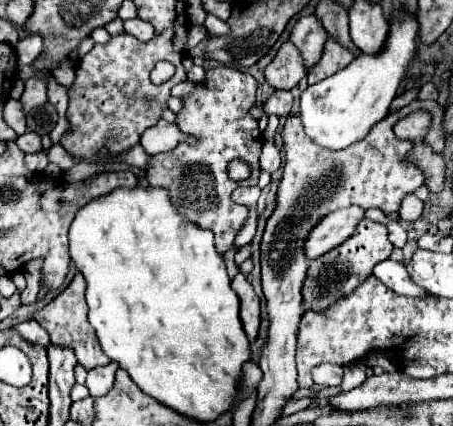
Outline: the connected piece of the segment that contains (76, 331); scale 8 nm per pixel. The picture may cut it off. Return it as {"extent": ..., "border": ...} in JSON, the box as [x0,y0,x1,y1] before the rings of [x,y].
{"extent":[33,274,111,368],"border":[[[75,274],[75,278],[71,280],[71,284],[57,294],[45,308],[41,308],[35,316],[33,316],[47,332],[51,338],[51,344],[55,346],[71,346],[77,360],[87,368],[95,368],[95,366],[105,366],[111,360],[105,356],[105,352],[101,350],[95,330],[91,328],[91,324],[87,322],[87,304],[85,304],[85,280],[81,274]]]}

